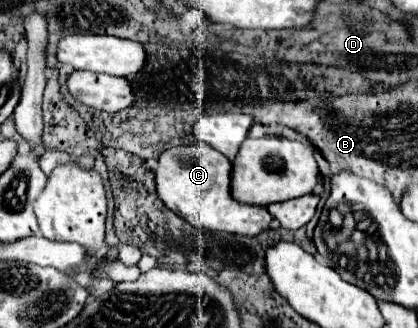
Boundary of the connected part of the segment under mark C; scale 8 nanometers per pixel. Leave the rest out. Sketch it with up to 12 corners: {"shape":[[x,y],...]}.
{"shape":[[170,147],[156,193],[198,229],[254,237],[272,215],[232,199],[232,163]]}

